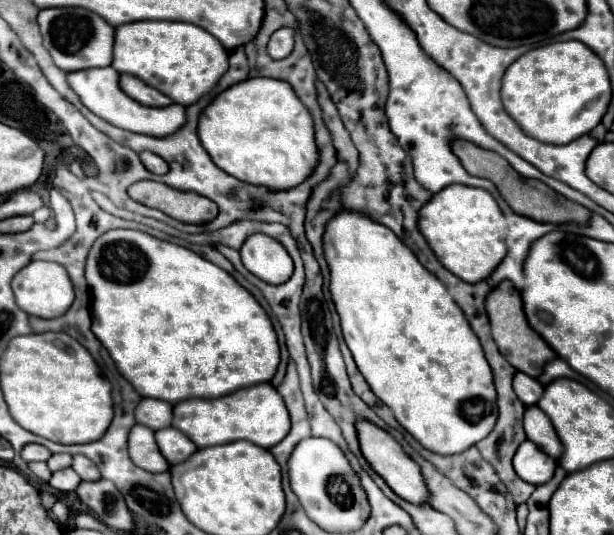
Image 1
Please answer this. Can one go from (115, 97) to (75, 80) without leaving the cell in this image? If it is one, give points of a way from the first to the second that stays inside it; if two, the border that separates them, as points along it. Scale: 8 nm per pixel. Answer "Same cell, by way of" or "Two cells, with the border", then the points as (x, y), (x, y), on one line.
Same cell, by way of (105, 102)

